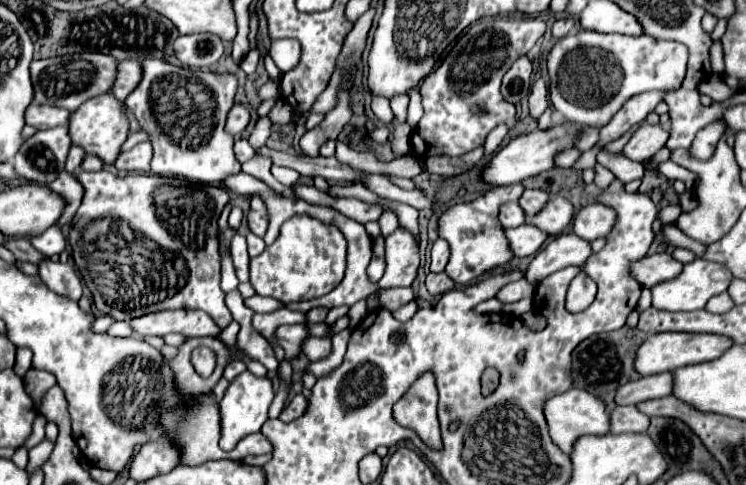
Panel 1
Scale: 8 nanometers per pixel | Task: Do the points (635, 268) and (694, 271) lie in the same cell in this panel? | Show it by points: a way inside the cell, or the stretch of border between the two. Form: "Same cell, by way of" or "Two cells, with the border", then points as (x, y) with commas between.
Two cells, with the border (650, 289), (654, 287), (654, 285), (658, 285), (658, 283), (663, 283), (667, 280), (675, 279), (682, 272), (684, 264)

